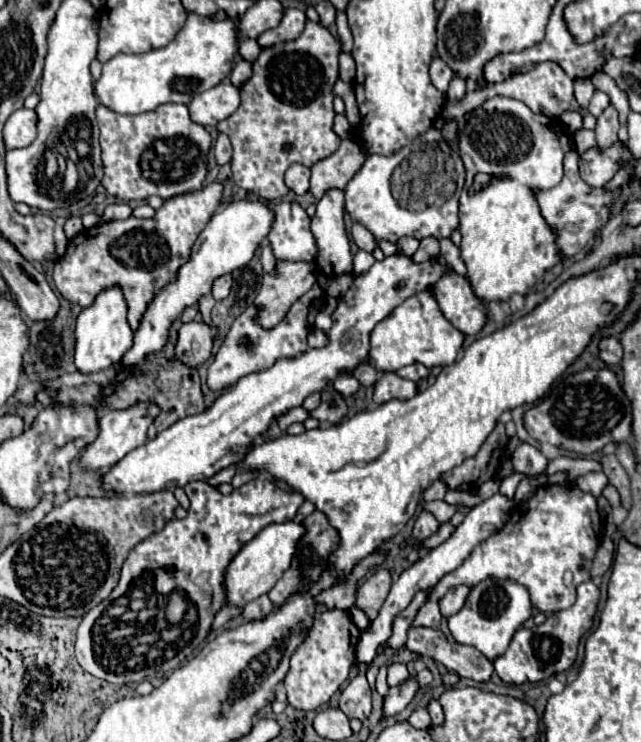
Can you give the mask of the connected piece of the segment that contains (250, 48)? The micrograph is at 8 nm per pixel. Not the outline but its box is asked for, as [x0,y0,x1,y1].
[239,39,259,61]

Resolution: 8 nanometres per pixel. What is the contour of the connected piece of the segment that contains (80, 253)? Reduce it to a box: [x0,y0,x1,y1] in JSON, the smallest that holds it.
[53,181,223,331]

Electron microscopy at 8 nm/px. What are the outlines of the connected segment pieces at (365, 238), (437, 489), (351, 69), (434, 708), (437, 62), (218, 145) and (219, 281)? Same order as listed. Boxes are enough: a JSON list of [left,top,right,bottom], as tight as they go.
[[351,223,377,253],[423,481,447,501],[339,53,355,81],[427,699,443,725],[429,55,453,93],[213,133,231,165],[211,275,231,301]]

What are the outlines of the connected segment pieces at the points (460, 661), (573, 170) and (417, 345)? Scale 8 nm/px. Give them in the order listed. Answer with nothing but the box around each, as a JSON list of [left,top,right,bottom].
[[407,627,493,681],[535,151,617,257],[369,291,463,371]]

